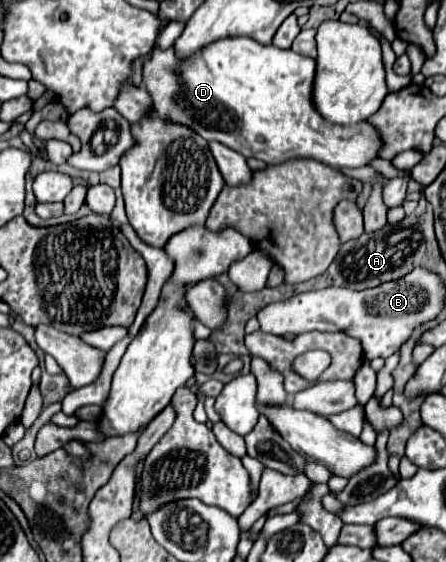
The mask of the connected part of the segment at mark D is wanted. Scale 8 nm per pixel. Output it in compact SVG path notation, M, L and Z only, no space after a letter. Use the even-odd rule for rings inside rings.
M238 36L238 38L224 38L224 40L218 40L206 48L202 48L198 54L194 54L190 60L186 62L180 62L176 56L174 56L174 50L154 50L154 56L144 64L144 84L146 84L146 90L150 92L152 100L154 100L154 108L158 110L158 114L162 114L162 118L174 118L174 122L180 122L180 124L186 124L190 126L192 130L196 130L200 136L204 136L206 140L216 140L236 152L240 152L244 158L258 158L266 164L282 164L282 162L290 162L294 158L312 158L312 160L318 160L326 166L332 166L332 168L362 168L362 166L368 166L372 160L376 160L380 156L380 150L384 148L384 144L380 142L382 136L378 134L378 128L372 126L368 120L362 120L358 124L352 124L352 126L340 126L340 124L330 124L326 122L316 106L314 106L314 98L312 98L312 84L314 84L314 74L316 74L316 60L314 58L308 58L308 56L302 56L302 54L296 54L292 50L278 50L276 46L268 44L258 44L256 40L252 38L246 38L246 36Z

